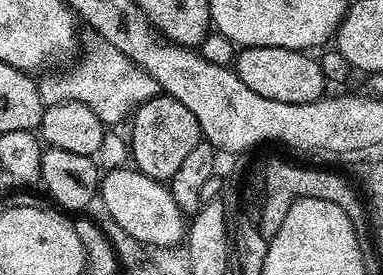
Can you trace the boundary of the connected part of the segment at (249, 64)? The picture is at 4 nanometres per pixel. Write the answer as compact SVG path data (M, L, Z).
M282 46L240 48L234 61L234 71L238 74L238 78L242 78L242 82L246 82L246 86L250 86L250 90L254 90L254 94L262 94L262 98L274 98L274 102L290 102L291 104L314 102L326 92L326 81L319 59L304 50L290 50Z

